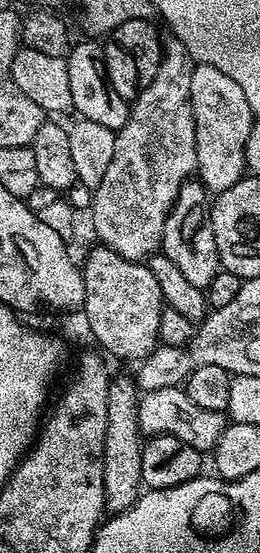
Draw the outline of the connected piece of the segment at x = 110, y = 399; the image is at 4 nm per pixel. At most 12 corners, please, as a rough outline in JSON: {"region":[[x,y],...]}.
{"region":[[115,374],[107,393],[105,510],[144,493],[138,381]]}

